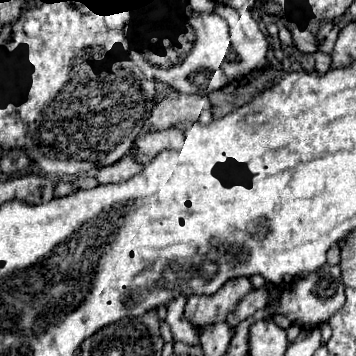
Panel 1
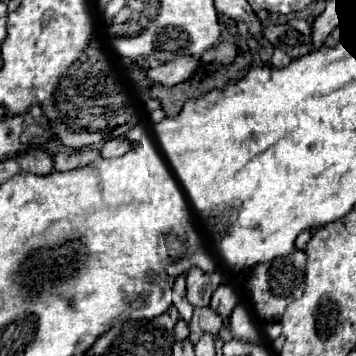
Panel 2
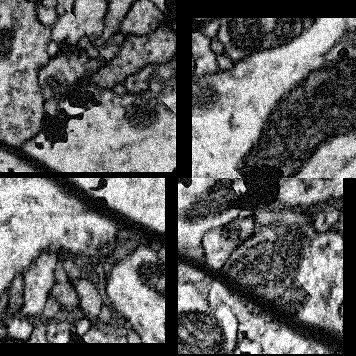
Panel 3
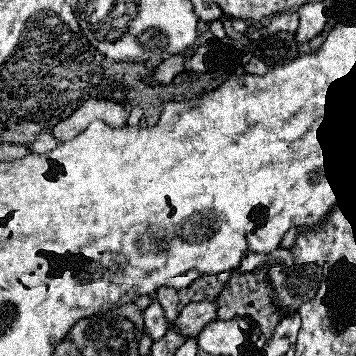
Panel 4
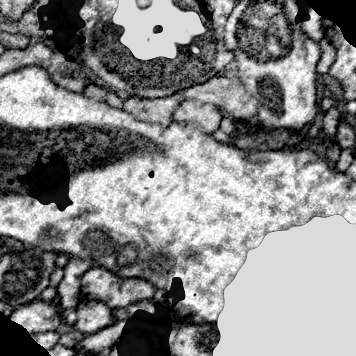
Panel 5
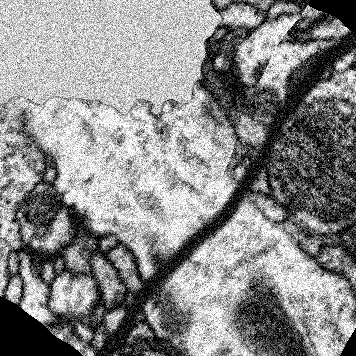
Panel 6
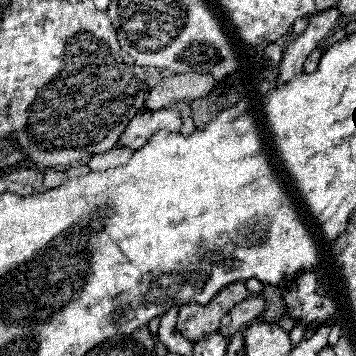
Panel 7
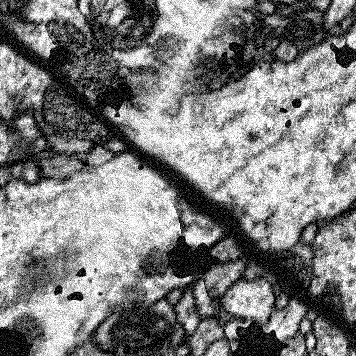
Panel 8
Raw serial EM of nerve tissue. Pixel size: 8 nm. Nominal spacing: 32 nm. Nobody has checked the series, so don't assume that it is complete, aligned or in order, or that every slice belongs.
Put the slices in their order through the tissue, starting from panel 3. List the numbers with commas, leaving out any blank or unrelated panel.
3, 5, 1, 7, 6, 2, 8, 4

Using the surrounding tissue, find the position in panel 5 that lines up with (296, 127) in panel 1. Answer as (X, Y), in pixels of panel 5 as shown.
(284, 197)

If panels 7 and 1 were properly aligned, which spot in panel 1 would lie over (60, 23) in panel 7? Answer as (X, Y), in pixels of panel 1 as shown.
(66, 37)

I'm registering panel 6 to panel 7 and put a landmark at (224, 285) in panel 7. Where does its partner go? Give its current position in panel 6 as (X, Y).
(133, 254)

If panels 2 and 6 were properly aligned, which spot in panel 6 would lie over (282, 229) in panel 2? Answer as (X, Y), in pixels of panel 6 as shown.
(74, 167)

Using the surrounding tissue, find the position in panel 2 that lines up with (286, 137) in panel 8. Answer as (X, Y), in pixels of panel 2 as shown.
(285, 137)

